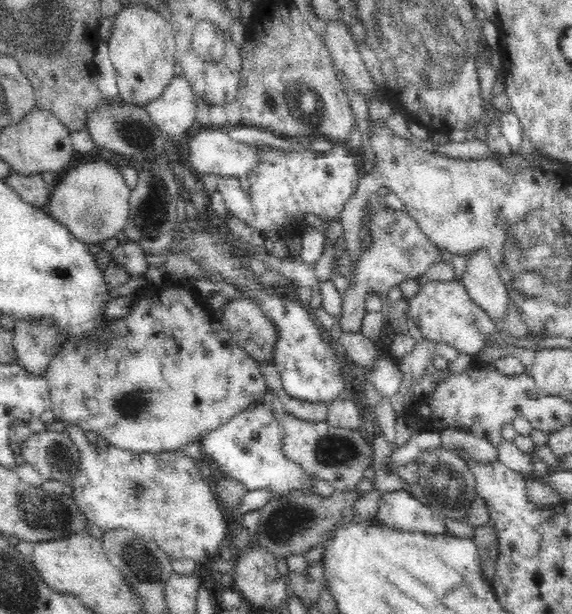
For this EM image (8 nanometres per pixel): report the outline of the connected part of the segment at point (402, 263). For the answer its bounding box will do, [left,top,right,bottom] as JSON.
[336,210,443,332]

